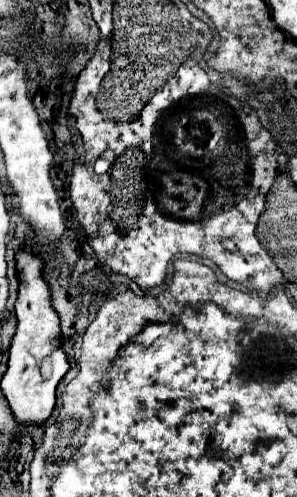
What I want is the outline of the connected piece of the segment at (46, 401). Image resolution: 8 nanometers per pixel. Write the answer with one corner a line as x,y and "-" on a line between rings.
23,250
17,252
17,278
19,278
19,298
15,302
15,312
17,312
17,332
11,340
9,348
9,362
7,362
7,372
1,380
1,390
11,406
11,412
19,424
29,424
29,426
41,426
47,416
51,416
53,406
55,406
55,388
59,380
67,374
69,362
61,350
61,330
59,330
59,318
57,312
51,308
51,294
49,286
41,276
41,260
35,258
31,252

